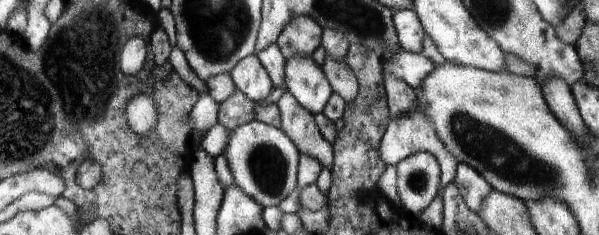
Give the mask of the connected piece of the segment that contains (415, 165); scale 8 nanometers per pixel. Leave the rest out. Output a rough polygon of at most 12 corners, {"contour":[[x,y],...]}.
{"contour":[[436,157],[397,164],[399,208],[418,218],[440,190]]}

